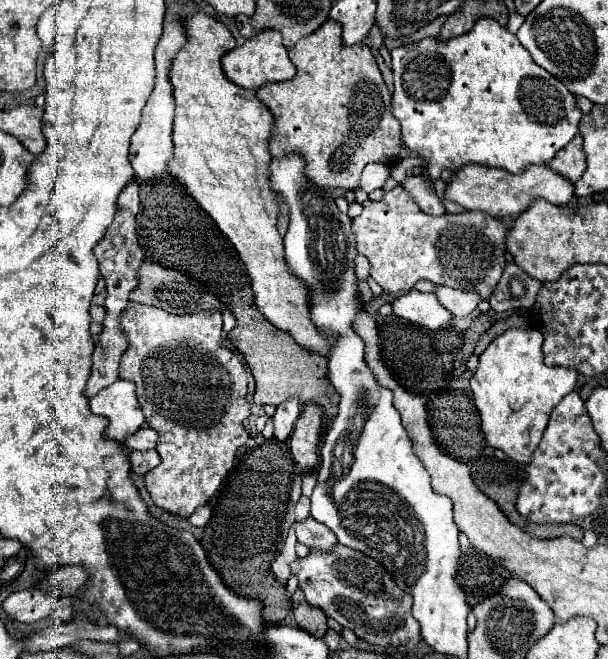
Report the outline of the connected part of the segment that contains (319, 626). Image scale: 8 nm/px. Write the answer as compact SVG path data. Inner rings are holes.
M296 589L294 597L292 597L292 611L294 611L294 617L298 621L298 627L304 629L304 631L308 631L310 635L322 637L328 631L326 615L320 609L312 607L304 599L304 593L300 593L300 589Z

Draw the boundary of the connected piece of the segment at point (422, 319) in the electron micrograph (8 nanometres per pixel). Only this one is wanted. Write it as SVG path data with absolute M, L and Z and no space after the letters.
M416 289L396 297L392 301L392 311L402 319L424 325L432 331L440 327L450 327L452 321L452 315L442 307L434 293L420 293Z

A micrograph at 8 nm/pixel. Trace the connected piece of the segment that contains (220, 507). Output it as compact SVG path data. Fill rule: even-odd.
M276 439L264 441L262 445L244 451L236 463L238 465L232 467L220 485L222 493L216 493L212 499L212 519L204 527L200 545L204 547L210 565L216 567L216 571L222 575L226 587L230 587L240 597L262 601L262 619L266 619L266 623L278 623L288 615L290 601L286 597L286 587L272 577L270 559L274 559L276 549L282 547L284 537L294 523L290 483L294 473L298 475L298 467L294 465L286 443Z

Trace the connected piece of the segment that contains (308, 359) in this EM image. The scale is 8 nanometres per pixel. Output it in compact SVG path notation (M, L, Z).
M252 295L252 305L246 305L242 301L232 305L232 315L236 317L238 325L234 331L228 333L230 343L244 355L254 379L256 379L256 393L254 393L254 403L256 405L278 405L286 399L298 399L298 401L314 401L316 405L322 407L324 411L324 423L332 423L338 411L338 401L340 395L328 383L326 377L326 365L328 361L320 355L310 355L306 349L302 349L288 333L276 329L256 307L254 295Z

